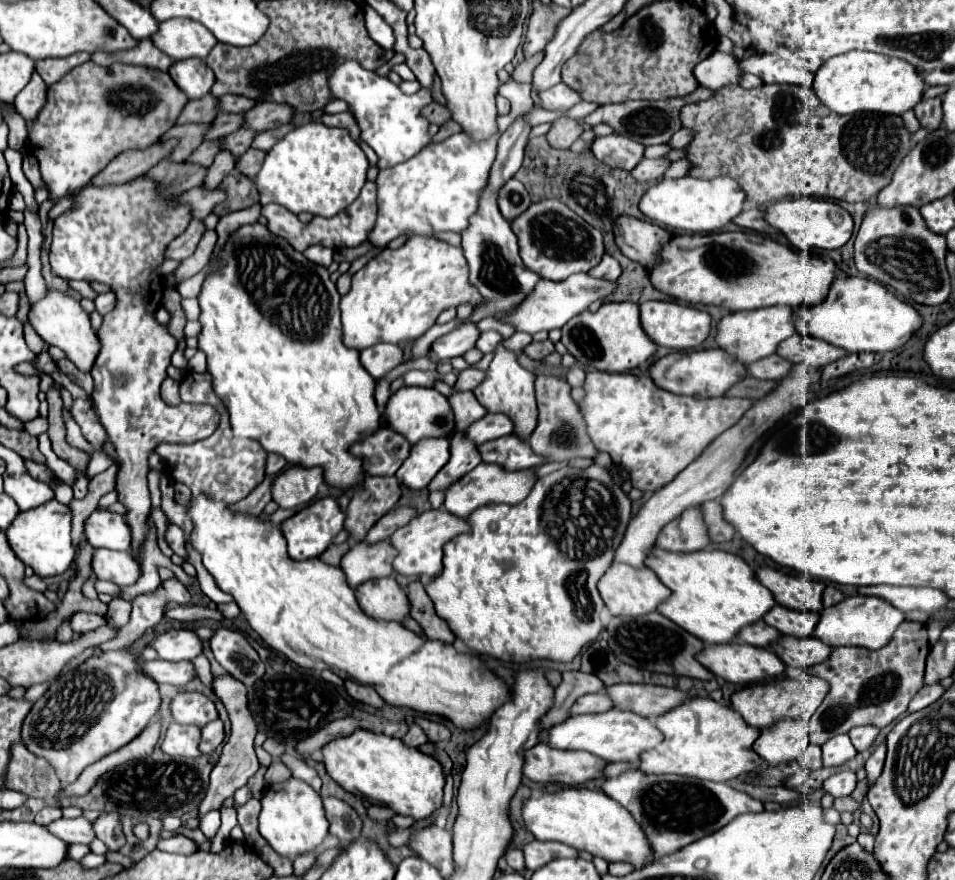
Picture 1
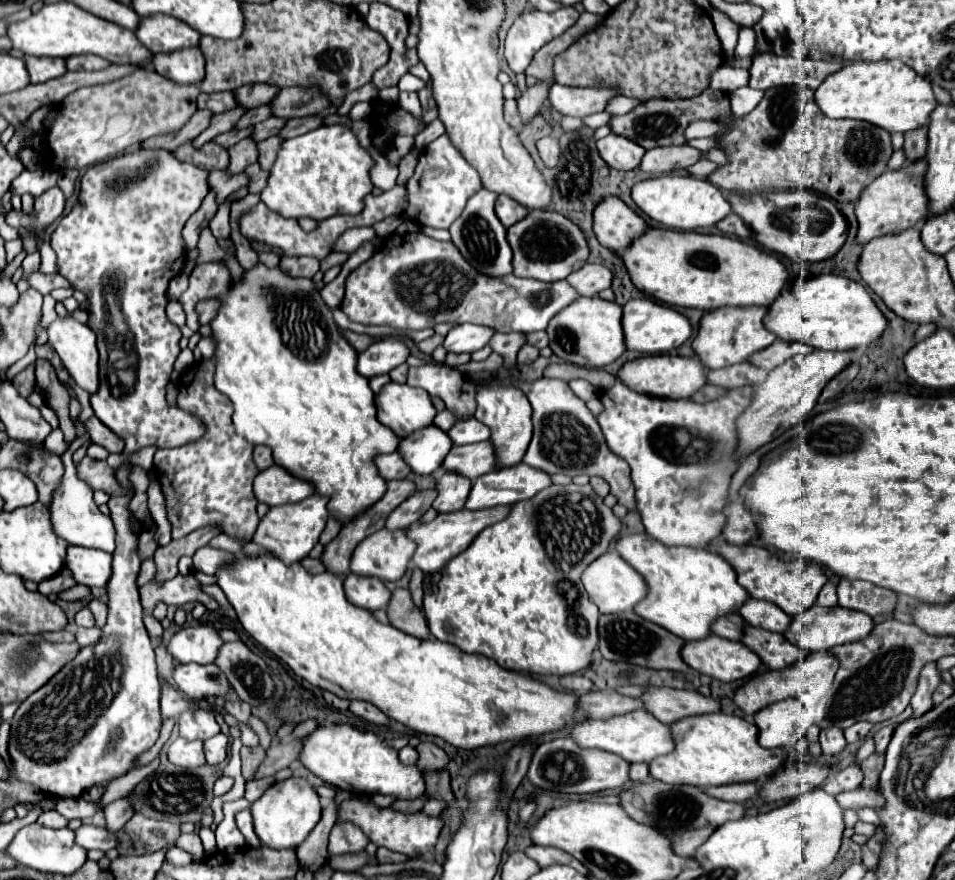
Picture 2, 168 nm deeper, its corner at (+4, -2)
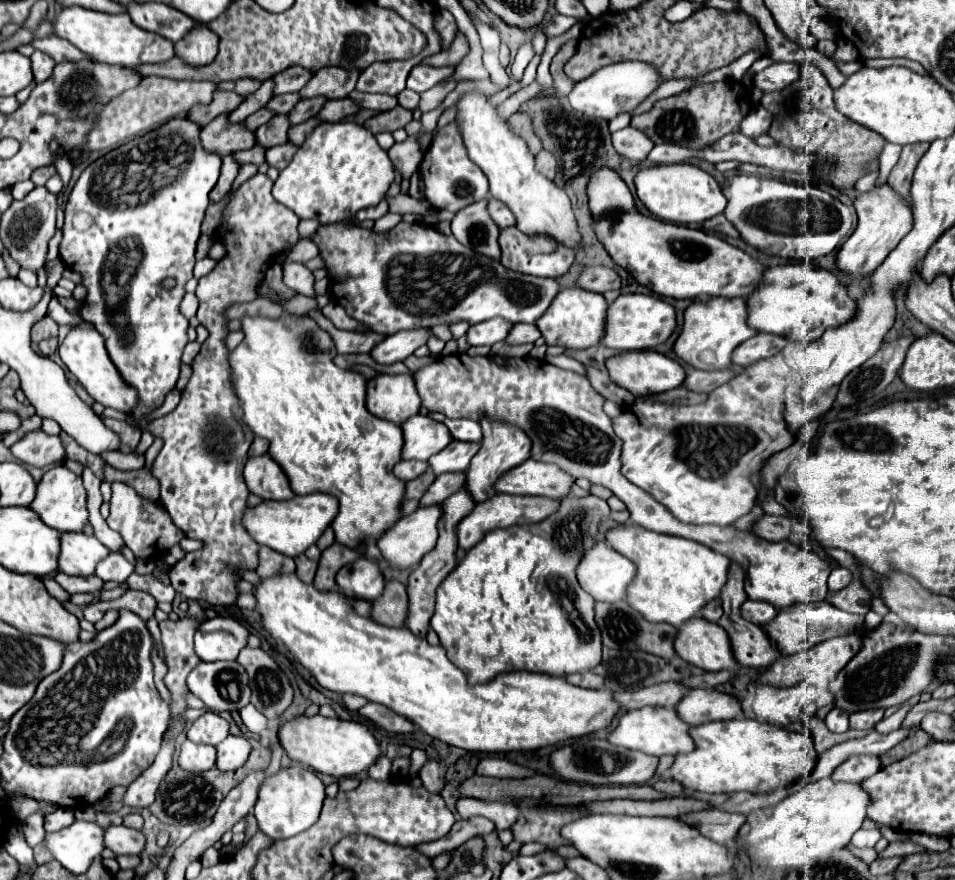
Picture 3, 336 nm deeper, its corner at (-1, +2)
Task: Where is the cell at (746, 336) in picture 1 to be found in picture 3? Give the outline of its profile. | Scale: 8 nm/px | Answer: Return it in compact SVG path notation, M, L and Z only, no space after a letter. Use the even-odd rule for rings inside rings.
M710 298L708 302L694 302L684 312L682 334L674 344L678 358L686 360L694 368L728 368L732 366L732 352L748 338L756 336L758 330L748 326L748 302L746 298Z

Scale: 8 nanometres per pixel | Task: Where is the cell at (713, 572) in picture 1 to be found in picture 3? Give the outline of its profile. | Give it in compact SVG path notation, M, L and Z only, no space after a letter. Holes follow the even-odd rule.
M622 524L608 530L606 540L616 552L636 564L636 580L630 584L628 604L646 620L668 622L674 628L680 628L684 622L700 616L708 602L720 598L722 588L728 582L730 560L694 540L656 534L636 524Z

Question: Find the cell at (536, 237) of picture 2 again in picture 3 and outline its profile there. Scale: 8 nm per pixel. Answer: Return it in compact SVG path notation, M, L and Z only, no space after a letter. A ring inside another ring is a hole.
M510 226L500 230L500 248L502 248L502 258L500 262L506 268L512 268L516 272L532 274L532 276L544 276L544 278L558 278L570 270L574 264L576 252L562 242L554 240L548 234L524 234L518 230L518 226Z

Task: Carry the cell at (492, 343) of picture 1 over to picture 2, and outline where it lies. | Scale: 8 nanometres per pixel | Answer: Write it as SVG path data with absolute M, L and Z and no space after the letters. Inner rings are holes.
M495 334L489 342L489 346L493 348L493 352L497 352L499 356L503 356L505 360L505 368L513 368L515 366L515 356L521 350L521 346L525 344L525 334Z

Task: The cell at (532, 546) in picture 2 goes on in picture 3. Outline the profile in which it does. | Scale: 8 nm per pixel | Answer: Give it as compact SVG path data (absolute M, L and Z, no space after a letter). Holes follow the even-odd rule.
M564 496L560 498L560 506L556 512L552 512L548 518L544 518L542 522L536 524L522 524L522 526L510 526L510 528L496 528L490 530L474 548L470 548L466 552L466 556L462 558L462 562L444 578L444 582L438 586L436 590L436 608L434 608L434 616L430 626L436 630L440 644L444 644L448 658L466 674L470 684L480 684L480 682L488 682L492 680L496 674L500 672L508 672L508 670L528 670L528 672L544 672L544 674L554 674L554 676L566 676L572 672L584 672L584 670L592 670L600 664L600 650L602 650L602 640L600 640L600 630L594 622L594 604L596 600L592 596L588 596L578 580L576 580L576 564L580 564L582 556L586 550L590 550L596 544L596 534L600 524L610 516L610 508L608 504L598 498L598 496L584 496L584 498L576 498L576 496Z

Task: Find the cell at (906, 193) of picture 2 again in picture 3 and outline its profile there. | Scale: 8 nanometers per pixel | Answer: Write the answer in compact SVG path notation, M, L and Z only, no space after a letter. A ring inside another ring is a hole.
M880 184L868 192L856 194L854 206L858 212L858 226L838 252L838 268L848 272L850 278L860 278L876 270L892 252L892 248L896 248L896 244L912 230L914 214L910 208L910 200L898 194L890 184Z

